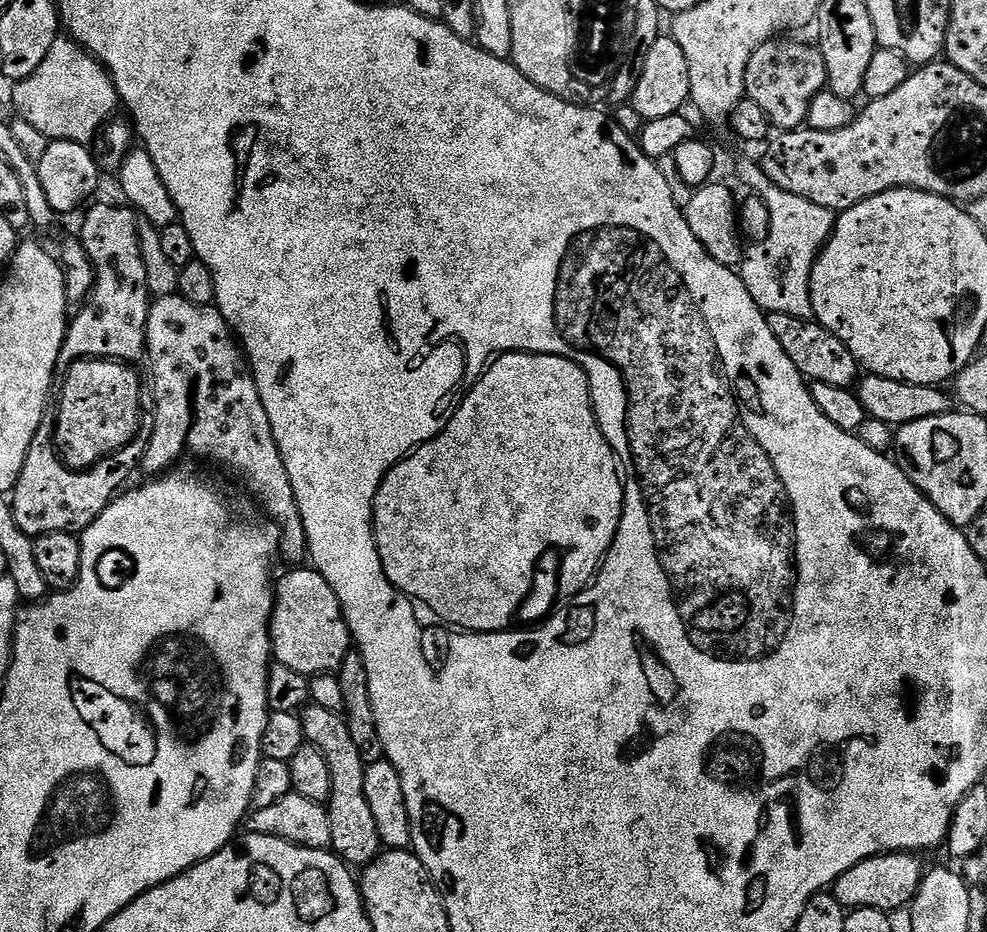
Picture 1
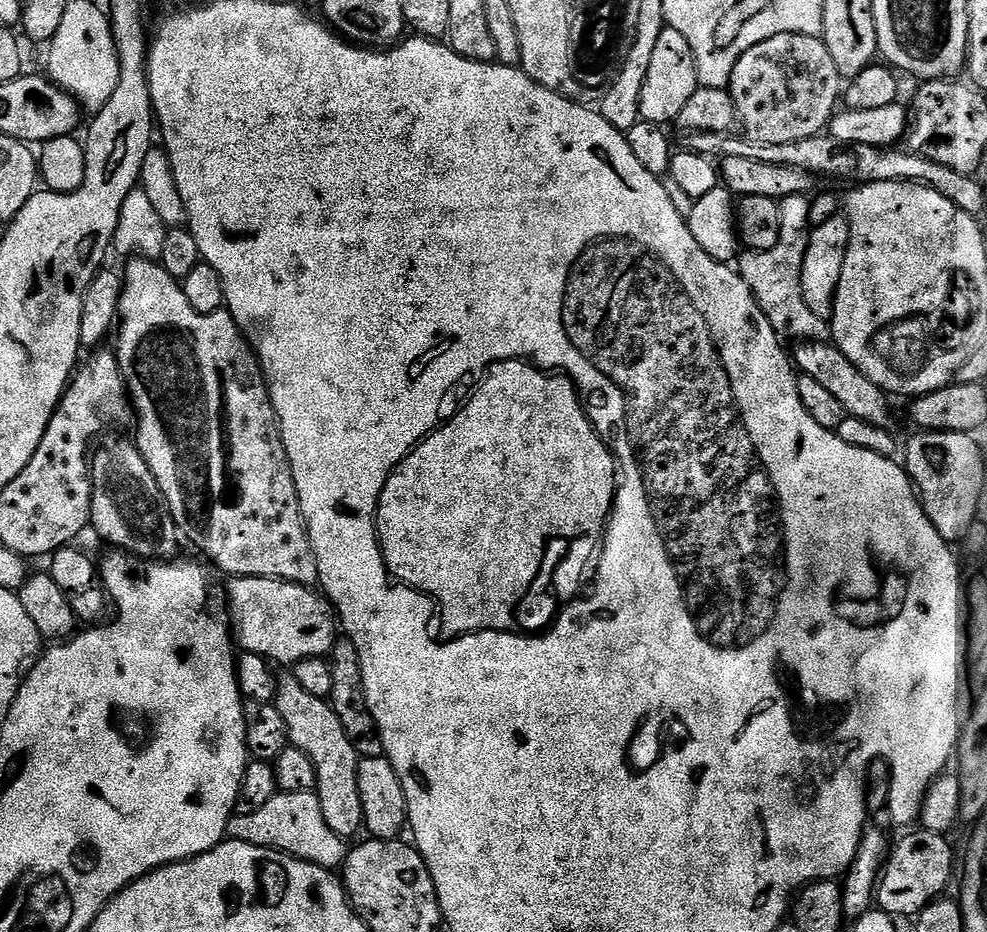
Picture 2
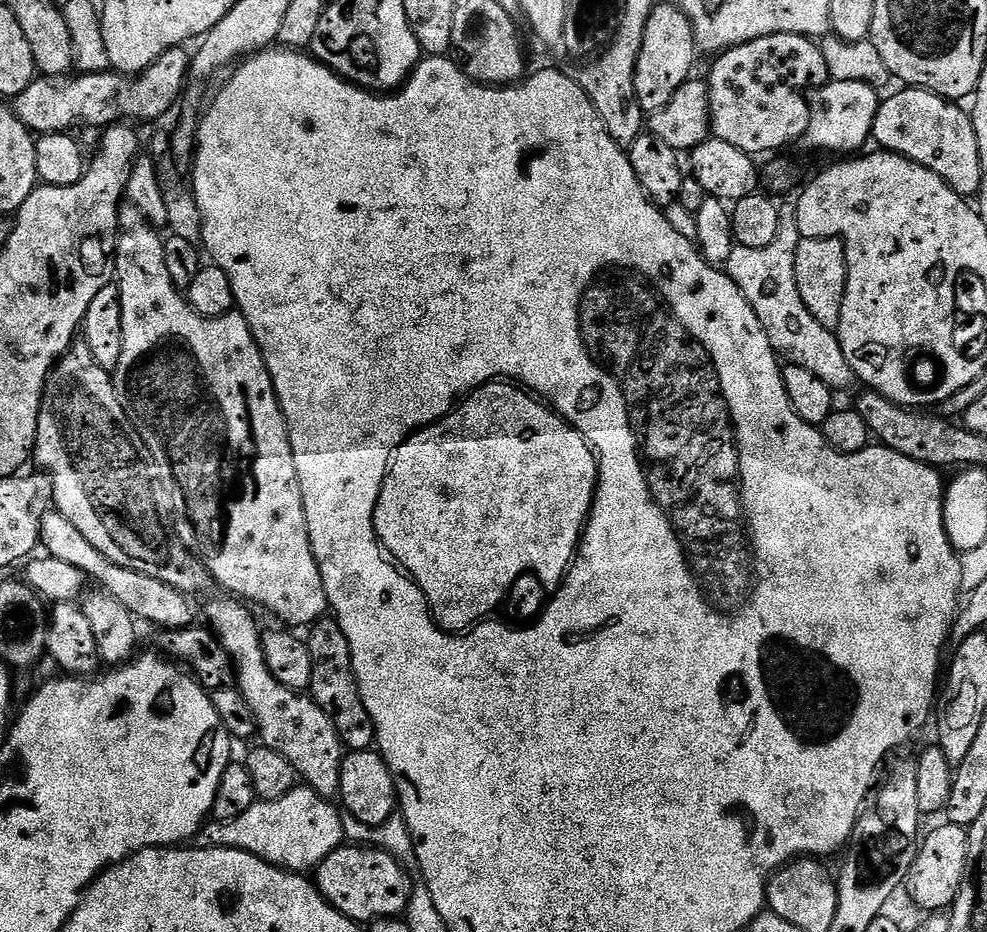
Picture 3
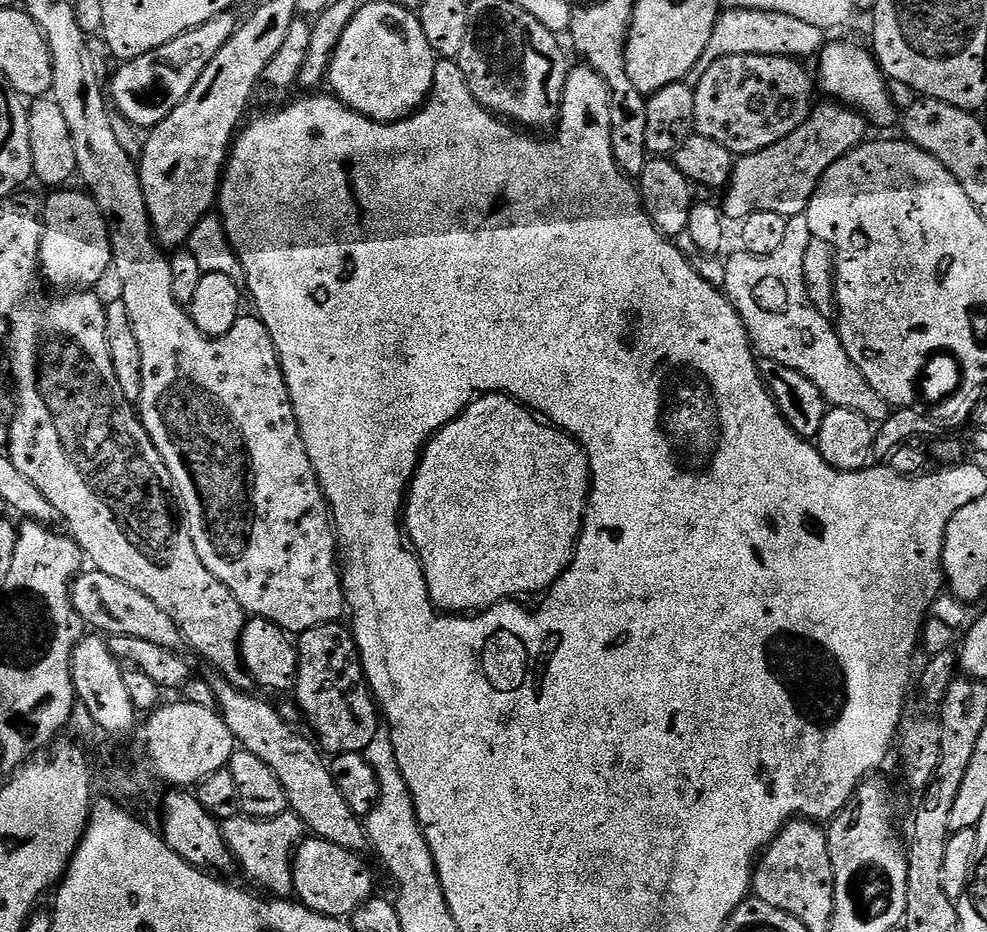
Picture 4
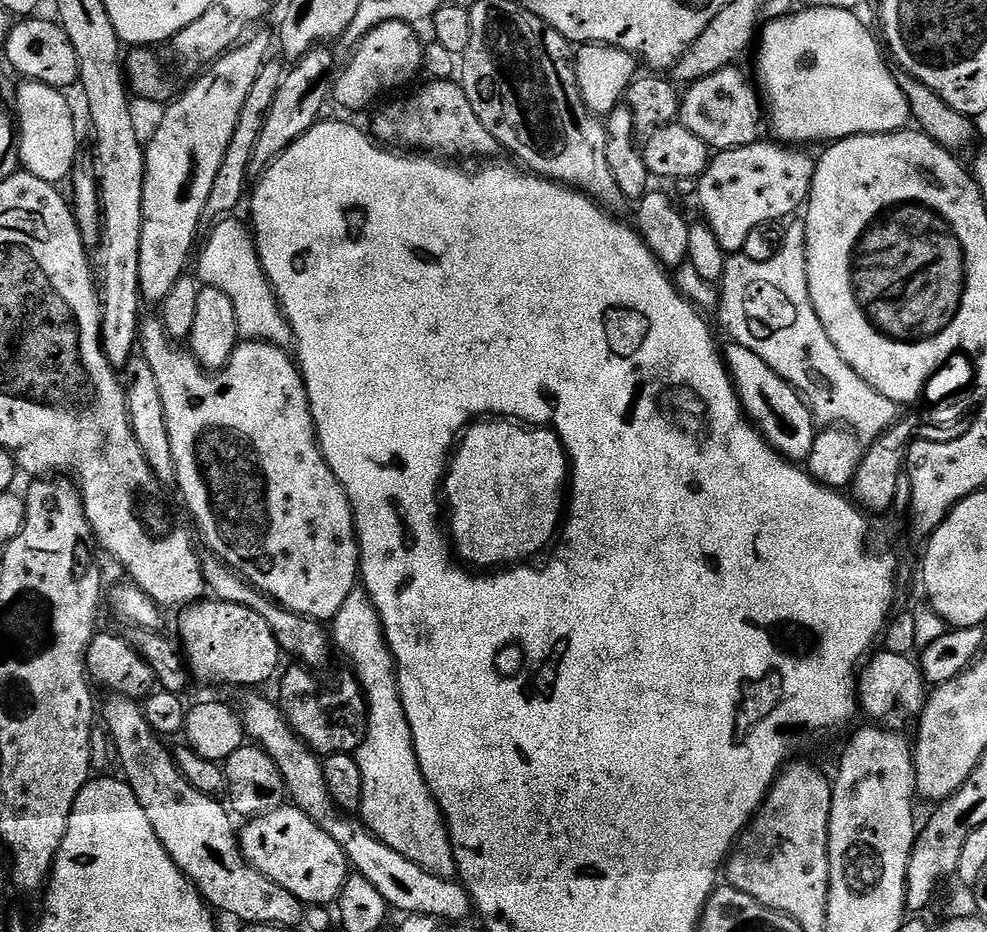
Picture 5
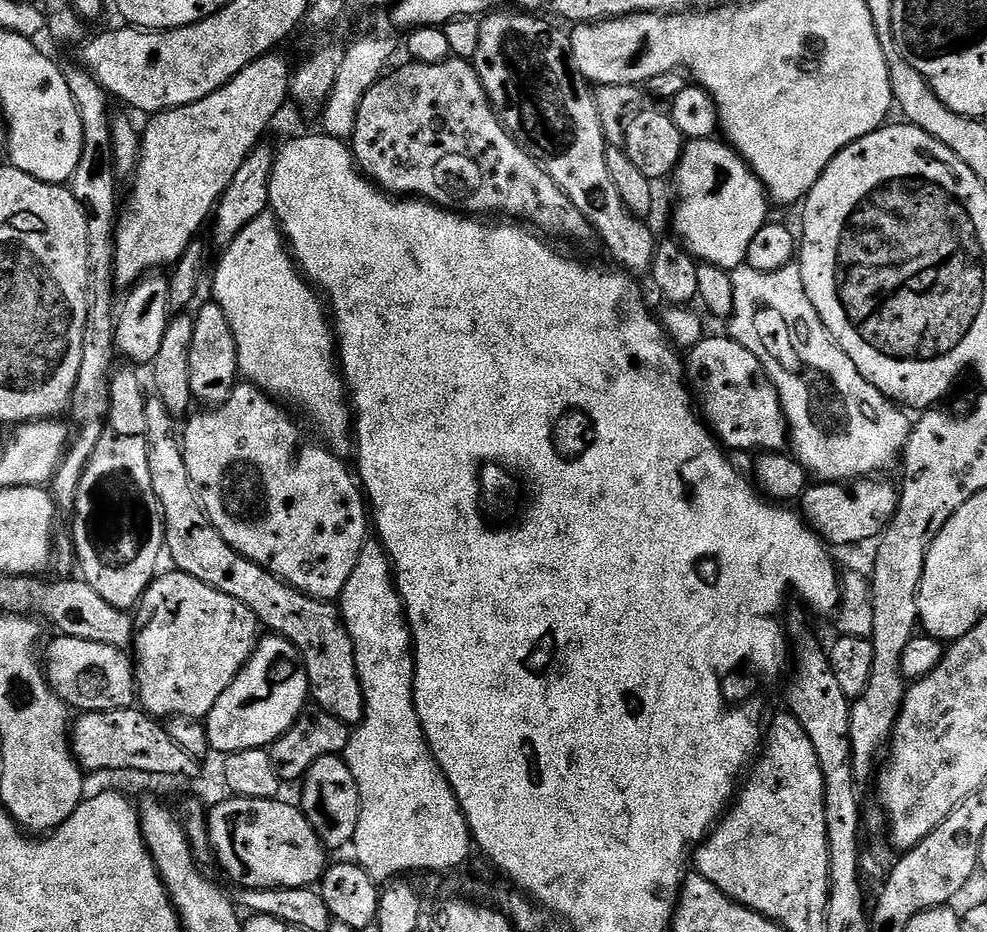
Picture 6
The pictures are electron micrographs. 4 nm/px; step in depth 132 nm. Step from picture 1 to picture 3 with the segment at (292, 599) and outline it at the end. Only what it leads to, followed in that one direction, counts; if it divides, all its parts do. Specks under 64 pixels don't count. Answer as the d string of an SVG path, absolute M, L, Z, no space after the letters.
M55 510L45 511L40 517L40 544L47 555L67 562L70 566L78 566L89 581L97 580L99 587L109 596L118 598L126 610L136 617L137 621L149 620L152 624L161 624L164 630L174 628L191 628L197 623L195 599L189 598L174 586L162 582L158 578L150 578L150 574L138 574L138 570L130 570L110 562L102 550L94 550L94 545L86 542L86 537L61 512Z

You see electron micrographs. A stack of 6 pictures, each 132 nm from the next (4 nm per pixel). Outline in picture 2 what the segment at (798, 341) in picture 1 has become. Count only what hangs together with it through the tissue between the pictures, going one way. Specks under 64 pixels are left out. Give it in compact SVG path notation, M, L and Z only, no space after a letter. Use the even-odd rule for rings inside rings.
M800 342L795 345L796 356L794 352L794 364L803 375L815 378L829 394L834 394L838 402L842 402L845 413L854 419L861 419L862 422L872 423L878 428L891 429L892 425L892 404L889 393L870 382L846 354L837 348L832 342ZM801 368L801 369L800 369ZM889 400L889 401L888 401Z

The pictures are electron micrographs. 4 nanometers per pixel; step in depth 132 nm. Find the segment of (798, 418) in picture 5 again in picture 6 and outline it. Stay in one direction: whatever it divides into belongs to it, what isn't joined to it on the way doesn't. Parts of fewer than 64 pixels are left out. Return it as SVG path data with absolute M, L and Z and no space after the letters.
M728 334L705 335L693 348L687 349L686 376L694 385L704 423L725 449L765 454L783 453L789 447L790 429L780 395L762 362L742 342Z

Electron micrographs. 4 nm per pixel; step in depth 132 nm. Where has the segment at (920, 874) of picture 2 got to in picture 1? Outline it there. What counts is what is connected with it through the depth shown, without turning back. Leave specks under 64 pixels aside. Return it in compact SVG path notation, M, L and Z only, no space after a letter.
M889 852L871 856L846 870L832 883L830 895L836 899L845 910L858 908L873 908L889 914L899 908L907 908L915 901L916 891L924 880L925 865L920 865L919 855L910 852Z

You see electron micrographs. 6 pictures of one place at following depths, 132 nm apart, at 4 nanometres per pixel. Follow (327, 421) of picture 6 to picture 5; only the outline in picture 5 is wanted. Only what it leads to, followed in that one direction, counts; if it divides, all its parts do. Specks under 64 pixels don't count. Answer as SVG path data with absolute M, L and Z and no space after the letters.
M225 218L215 225L198 252L200 272L198 280L201 285L222 290L234 302L234 318L238 318L238 330L244 340L263 340L281 346L292 340L292 327L280 311L276 293L260 265L256 253L256 242L249 225L237 218Z

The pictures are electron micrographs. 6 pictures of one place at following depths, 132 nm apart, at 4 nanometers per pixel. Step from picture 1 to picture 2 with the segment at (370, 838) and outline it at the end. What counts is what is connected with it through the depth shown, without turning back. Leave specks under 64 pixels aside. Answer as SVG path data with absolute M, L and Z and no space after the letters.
M291 674L279 677L274 703L278 714L286 720L289 745L302 750L302 754L314 762L315 794L320 800L327 826L345 842L351 841L351 836L361 835L364 815L356 778L360 760L350 738L346 738L346 730L342 730L342 722L338 722L338 714L334 714L327 700L314 698L314 694L302 690L302 686L298 686L298 678Z

